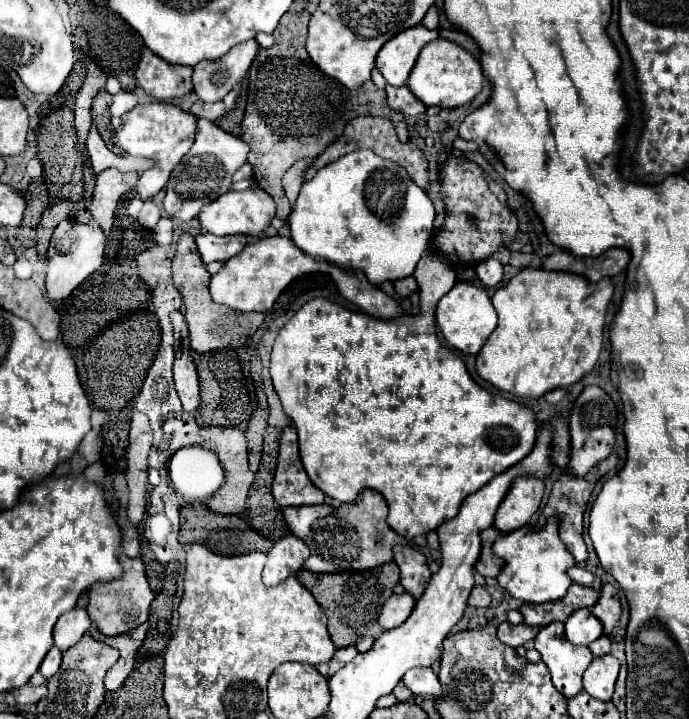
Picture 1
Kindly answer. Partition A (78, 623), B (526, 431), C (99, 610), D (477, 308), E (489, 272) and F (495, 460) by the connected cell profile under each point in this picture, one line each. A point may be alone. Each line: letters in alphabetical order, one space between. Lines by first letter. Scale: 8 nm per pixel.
A
B F
C
D
E

